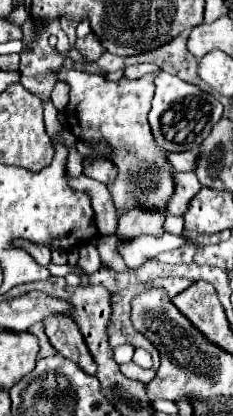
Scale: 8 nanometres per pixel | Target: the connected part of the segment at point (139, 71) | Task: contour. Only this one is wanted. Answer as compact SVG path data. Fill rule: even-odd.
M141 63L141 65L131 65L125 69L125 77L127 79L141 79L147 73L155 73L159 67L151 65L151 63Z

